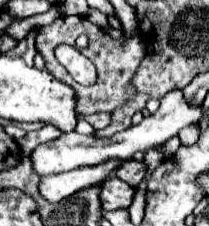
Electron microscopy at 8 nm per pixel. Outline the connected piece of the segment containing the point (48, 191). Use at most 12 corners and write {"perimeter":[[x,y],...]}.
{"perimeter":[[114,161],[40,179],[50,203],[96,185],[116,169]]}

